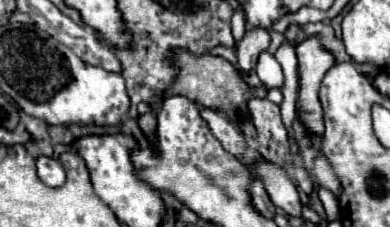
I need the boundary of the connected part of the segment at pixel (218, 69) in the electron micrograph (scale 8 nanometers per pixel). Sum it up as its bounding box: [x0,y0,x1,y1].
[168,51,260,137]

